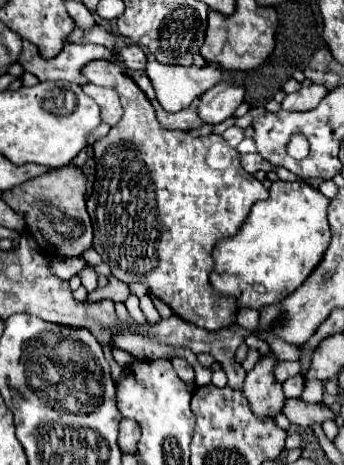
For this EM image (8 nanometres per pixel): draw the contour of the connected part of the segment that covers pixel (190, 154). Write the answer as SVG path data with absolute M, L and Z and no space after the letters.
M75 26L65 42L93 42L103 44L117 62L87 62L83 66L83 74L91 84L107 86L117 90L123 104L123 118L117 126L109 130L109 134L93 144L95 162L97 162L97 178L93 186L93 194L87 200L87 212L93 222L95 238L93 248L99 252L103 262L111 268L111 274L123 282L145 282L149 290L165 302L179 318L185 322L193 322L205 330L227 328L235 322L237 306L235 298L221 298L211 290L209 274L213 270L213 248L223 238L231 238L237 234L241 224L251 212L251 206L259 200L267 200L269 192L261 182L249 174L239 164L239 152L231 148L221 135L210 134L203 138L191 138L183 130L163 130L155 118L153 106L147 96L135 86L125 72L127 68L119 62L115 36L109 34L101 26L91 26L87 30Z

